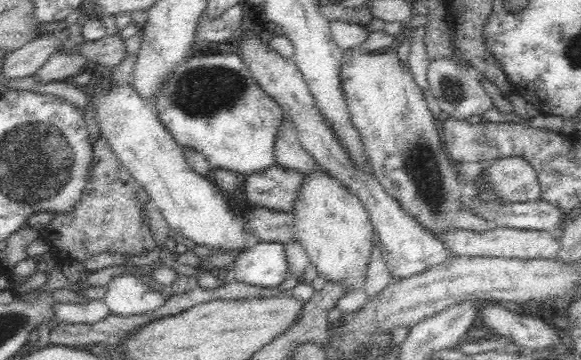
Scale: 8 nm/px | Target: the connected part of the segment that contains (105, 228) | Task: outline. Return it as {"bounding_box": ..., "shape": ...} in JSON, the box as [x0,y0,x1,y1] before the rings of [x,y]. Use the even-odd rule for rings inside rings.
{"bounding_box":[40,136,156,265],"shape":[[[99,136],[94,144],[92,181],[71,211],[57,213],[40,231],[40,237],[50,246],[53,259],[61,265],[83,261],[100,253],[115,252],[128,255],[146,255],[156,247],[149,228],[149,199],[143,187],[132,178],[119,162],[111,144]]]}

